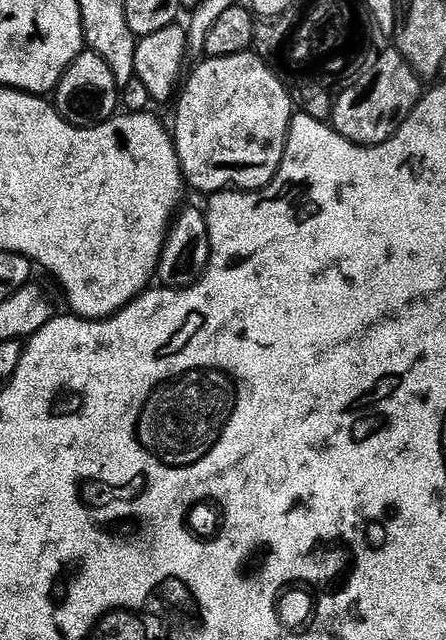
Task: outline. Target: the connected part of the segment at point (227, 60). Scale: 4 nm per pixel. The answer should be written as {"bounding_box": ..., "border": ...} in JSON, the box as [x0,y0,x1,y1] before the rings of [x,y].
{"bounding_box":[172,52,296,195],"border":[[[253,52],[223,58],[206,58],[191,74],[189,71],[177,95],[178,115],[174,118],[174,126],[172,125],[174,147],[178,149],[185,181],[189,185],[191,182],[196,189],[203,190],[203,195],[233,190],[261,190],[263,186],[269,186],[280,168],[286,151],[290,121],[296,113],[296,102],[294,98],[290,99],[285,84],[266,65]]]}

